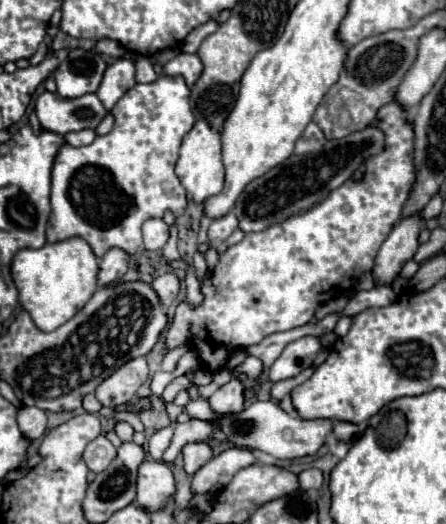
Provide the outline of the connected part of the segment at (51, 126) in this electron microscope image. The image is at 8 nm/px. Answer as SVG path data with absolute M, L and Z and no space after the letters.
M44 92L36 102L36 114L46 130L68 134L84 128L94 130L108 114L108 110L102 106L96 94L66 100L58 94Z

